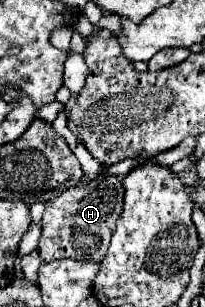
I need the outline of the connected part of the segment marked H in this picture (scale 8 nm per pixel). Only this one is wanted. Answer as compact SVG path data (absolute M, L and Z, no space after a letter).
M97 176L51 198L45 204L45 214L41 220L41 238L37 246L41 260L47 264L65 258L101 262L107 254L109 240L121 216L121 208L123 184L117 176Z

